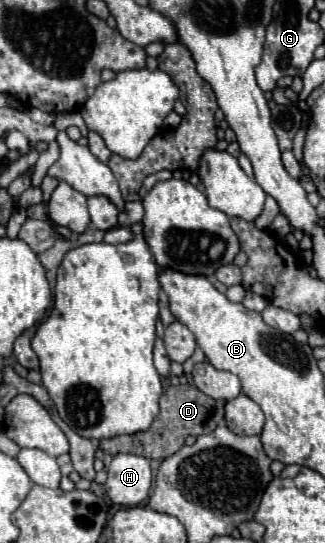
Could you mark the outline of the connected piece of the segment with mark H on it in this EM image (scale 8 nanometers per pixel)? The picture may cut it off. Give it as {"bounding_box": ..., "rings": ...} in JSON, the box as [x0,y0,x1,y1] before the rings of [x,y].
{"bounding_box":[105,453,151,507],"rings":[[[119,453],[113,457],[107,473],[109,477],[105,489],[113,503],[135,507],[149,497],[149,489],[151,489],[149,459],[139,455]]]}

